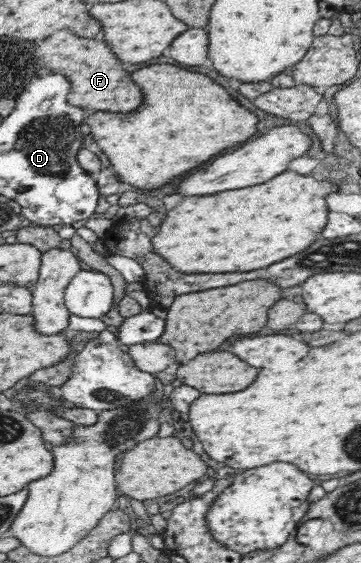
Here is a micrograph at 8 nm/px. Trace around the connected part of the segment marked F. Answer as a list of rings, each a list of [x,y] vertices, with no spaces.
[[[60,30],[48,38],[48,50],[36,50],[36,64],[42,64],[36,77],[62,75],[70,82],[68,104],[72,106],[86,110],[130,112],[144,102],[142,90],[130,80],[130,74],[122,68],[122,64],[116,60],[106,42],[82,40],[74,36],[70,30]]]

